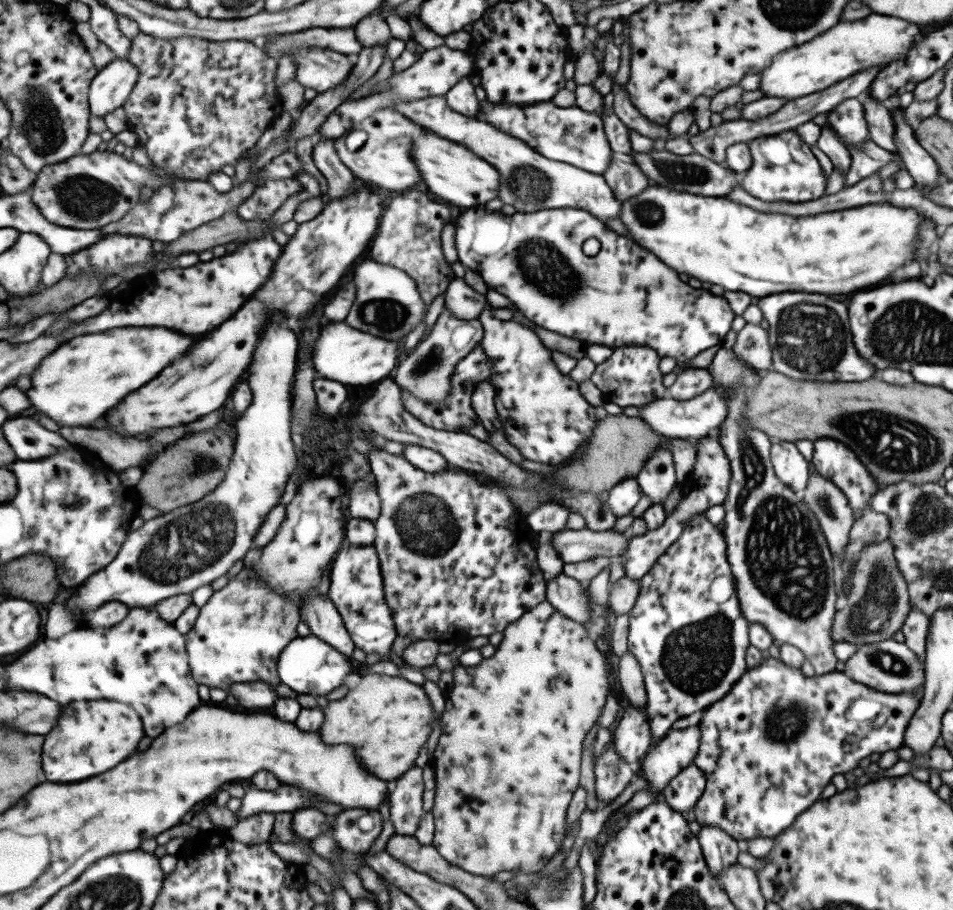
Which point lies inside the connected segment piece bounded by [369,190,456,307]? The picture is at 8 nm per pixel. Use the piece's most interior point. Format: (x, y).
(410, 237)

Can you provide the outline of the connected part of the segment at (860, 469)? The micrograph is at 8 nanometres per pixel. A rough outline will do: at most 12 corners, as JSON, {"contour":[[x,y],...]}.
{"contour":[[812,441],[817,474],[852,510],[881,488],[842,442]]}

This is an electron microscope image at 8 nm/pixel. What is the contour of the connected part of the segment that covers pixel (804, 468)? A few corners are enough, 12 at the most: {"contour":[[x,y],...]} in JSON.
{"contour":[[772,441],[774,475],[801,498],[807,460],[789,441]]}

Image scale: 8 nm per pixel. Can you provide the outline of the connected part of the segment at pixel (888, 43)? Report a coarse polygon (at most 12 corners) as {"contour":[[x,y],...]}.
{"contour":[[872,13],[774,55],[763,97],[807,96],[906,56],[922,27]]}

